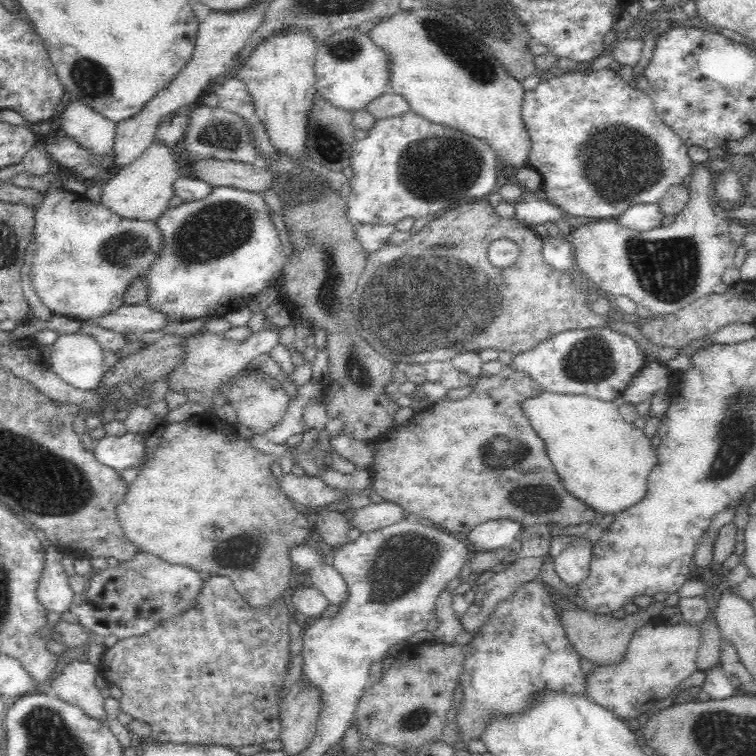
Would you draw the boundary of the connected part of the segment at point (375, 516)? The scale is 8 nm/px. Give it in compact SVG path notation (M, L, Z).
M394 502L370 503L364 508L348 513L349 524L360 532L378 530L405 519L405 511Z

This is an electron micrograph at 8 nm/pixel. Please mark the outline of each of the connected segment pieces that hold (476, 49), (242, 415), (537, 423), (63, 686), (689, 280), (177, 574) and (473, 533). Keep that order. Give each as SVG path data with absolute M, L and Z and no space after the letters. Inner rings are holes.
M424 6L402 9L378 22L369 32L372 42L387 54L390 71L389 92L402 96L409 104L410 111L430 122L446 125L482 139L506 165L516 169L528 166L530 137L521 113L525 91L521 81L509 74L485 42L472 35L451 15Z
M248 370L228 388L228 404L232 405L238 415L237 422L254 432L254 435L264 435L270 431L278 421L282 420L290 406L291 398L285 393L281 383L263 374L262 371Z
M544 391L536 398L528 398L522 407L524 415L530 419L532 429L544 441L548 458L564 488L574 498L603 516L623 512L646 496L647 478L657 463L657 450L653 449L651 440L645 436L643 430L621 418L619 407L612 401L592 399L582 394L554 394Z
M86 659L72 660L51 682L57 697L83 710L90 718L105 719L105 699L94 683L97 667Z
M694 163L691 166L690 184L688 184L689 189L689 201L682 212L677 214L674 222L667 227L658 226L656 228L640 232L639 230L632 230L631 228L626 228L622 226L616 218L612 219L596 219L592 220L588 224L583 224L579 226L573 226L572 232L569 236L570 243L573 246L575 262L579 266L580 275L583 276L594 288L599 288L599 293L611 295L612 297L617 296L627 296L630 300L633 300L638 306L639 312L643 312L651 317L658 316L660 314L672 314L676 310L687 307L691 305L692 302L698 300L700 297L706 296L713 292L714 286L720 284L722 275L728 268L733 266L734 254L736 254L737 245L731 239L730 234L730 223L727 219L718 218L718 216L712 210L712 205L710 205L710 196L712 194L712 172L707 168L704 163Z
M140 552L130 560L119 561L115 567L94 571L87 577L85 589L73 596L69 611L94 635L114 634L118 639L142 636L162 621L192 608L205 577L189 566L172 564L155 554Z
M510 519L488 520L475 526L465 537L470 547L477 551L493 551L513 545L514 538L524 529Z

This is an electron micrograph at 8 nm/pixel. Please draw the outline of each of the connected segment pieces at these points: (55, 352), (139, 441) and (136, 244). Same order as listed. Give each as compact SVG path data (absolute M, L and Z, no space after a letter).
M79 331L58 333L51 347L47 366L58 378L76 389L100 391L105 351L95 338Z
M127 432L125 436L105 435L104 438L94 442L93 452L98 462L118 472L137 464L140 465L138 468L140 471L151 459L143 461L146 455L145 448L144 434Z
M54 185L48 186L44 193L43 201L35 210L35 226L33 230L35 250L33 251L33 260L30 266L29 277L34 287L35 293L45 304L48 310L55 314L73 315L81 320L94 320L96 317L108 314L112 310L120 308L123 304L123 296L130 282L135 278L145 278L146 271L157 257L157 252L162 248L163 242L159 230L156 228L155 219L153 220L130 220L129 218L120 218L103 204L91 203L85 194L67 191L63 187Z

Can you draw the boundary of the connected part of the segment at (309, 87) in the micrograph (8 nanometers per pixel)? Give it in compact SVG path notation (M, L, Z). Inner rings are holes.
M297 28L282 30L280 34L276 32L272 34L272 38L262 40L257 47L254 47L253 53L245 60L236 74L246 85L255 106L255 118L260 119L262 125L266 127L274 148L292 158L297 158L300 162L309 160L304 141L307 135L307 116L312 108L313 98L318 95L315 87L315 62L319 43L308 32L301 32Z

